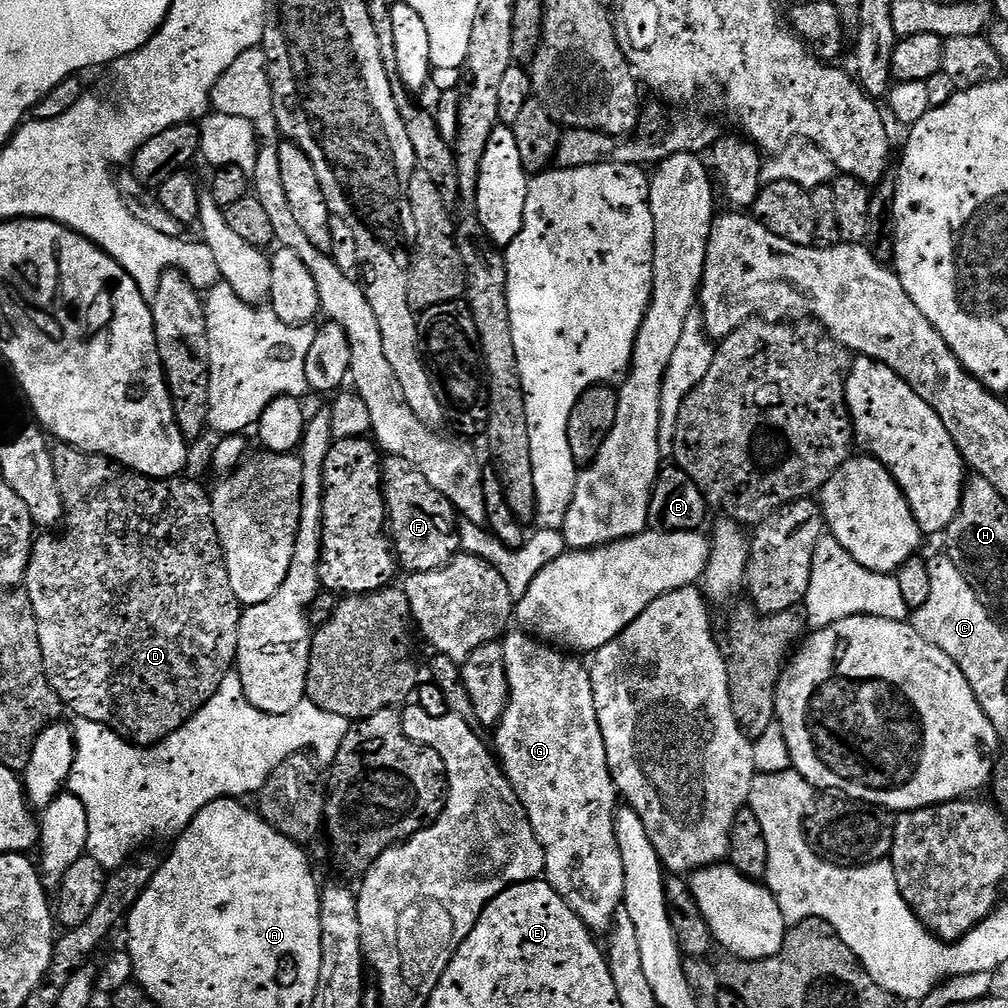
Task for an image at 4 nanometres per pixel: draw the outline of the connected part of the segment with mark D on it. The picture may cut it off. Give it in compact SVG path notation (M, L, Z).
M60 444L53 451L52 465L64 503L63 523L68 524L69 532L61 540L52 536L56 534L37 535L26 577L26 591L38 622L38 638L48 681L60 695L61 701L77 712L75 715L79 719L107 724L123 740L131 740L133 744L159 744L171 732L181 728L207 700L214 698L218 686L222 686L222 678L226 678L226 674L233 671L236 662L242 605L230 584L223 547L220 545L218 530L215 529L214 516L211 513L209 489L204 489L196 480L184 480L183 475L172 476L168 480L152 480L149 476L139 476L136 472L121 468L109 456L93 456L92 453L72 448L69 444Z

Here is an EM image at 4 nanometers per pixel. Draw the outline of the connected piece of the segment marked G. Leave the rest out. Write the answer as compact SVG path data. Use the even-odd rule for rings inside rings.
M512 630L503 637L504 657L506 658L506 672L508 678L508 705L502 714L500 723L494 729L496 744L494 752L504 770L504 777L514 786L514 794L522 802L526 814L530 818L530 826L534 826L534 834L544 851L544 876L560 897L578 914L578 918L593 933L607 933L611 929L617 912L621 911L624 903L624 887L626 886L626 874L622 866L622 854L618 848L616 837L616 809L618 807L618 793L612 779L612 771L608 769L606 758L606 746L602 738L602 730L598 726L598 714L594 710L594 690L592 689L592 674L587 667L579 664L575 655L567 651L554 648L551 644L543 643L534 636L519 630Z

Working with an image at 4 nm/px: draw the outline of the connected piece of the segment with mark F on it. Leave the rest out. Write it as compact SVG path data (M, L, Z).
M388 456L382 464L382 487L384 509L388 511L386 521L390 533L392 550L399 567L405 573L438 570L452 561L461 551L458 516L449 500L445 500L426 478L406 458Z

